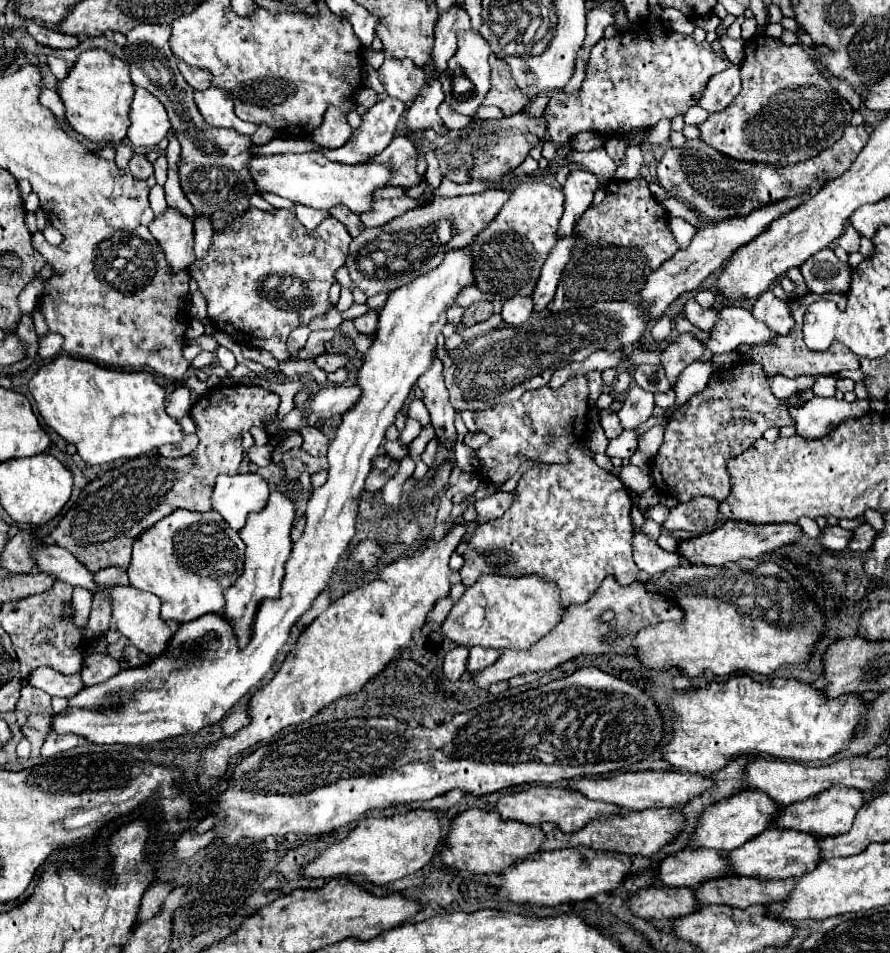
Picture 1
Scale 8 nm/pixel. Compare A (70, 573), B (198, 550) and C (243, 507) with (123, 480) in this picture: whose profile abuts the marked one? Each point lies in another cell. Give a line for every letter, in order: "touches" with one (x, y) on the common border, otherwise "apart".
A: touches (74, 557)
B: touches (157, 523)
C: touches (214, 484)

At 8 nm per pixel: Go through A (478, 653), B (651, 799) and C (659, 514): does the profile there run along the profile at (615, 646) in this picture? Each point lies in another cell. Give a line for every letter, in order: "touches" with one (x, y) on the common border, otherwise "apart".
A: touches (486, 667)
B: apart
C: apart

